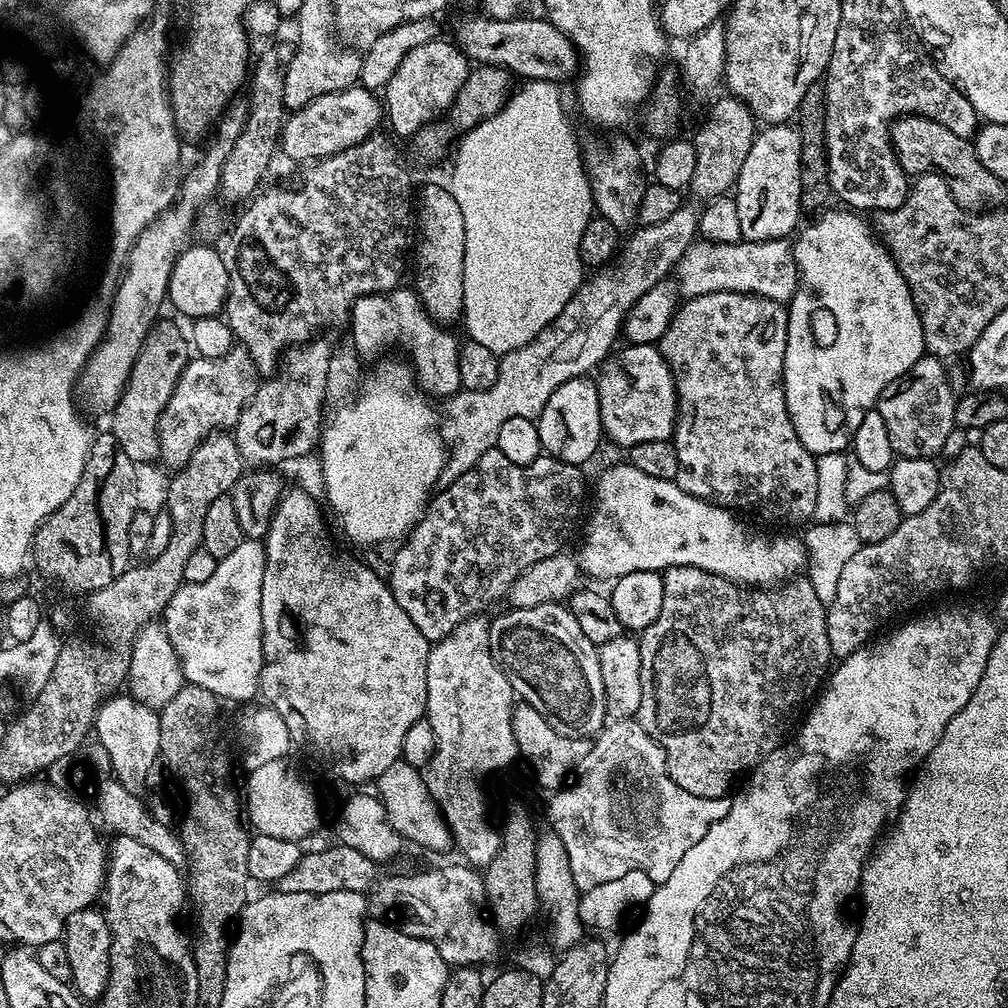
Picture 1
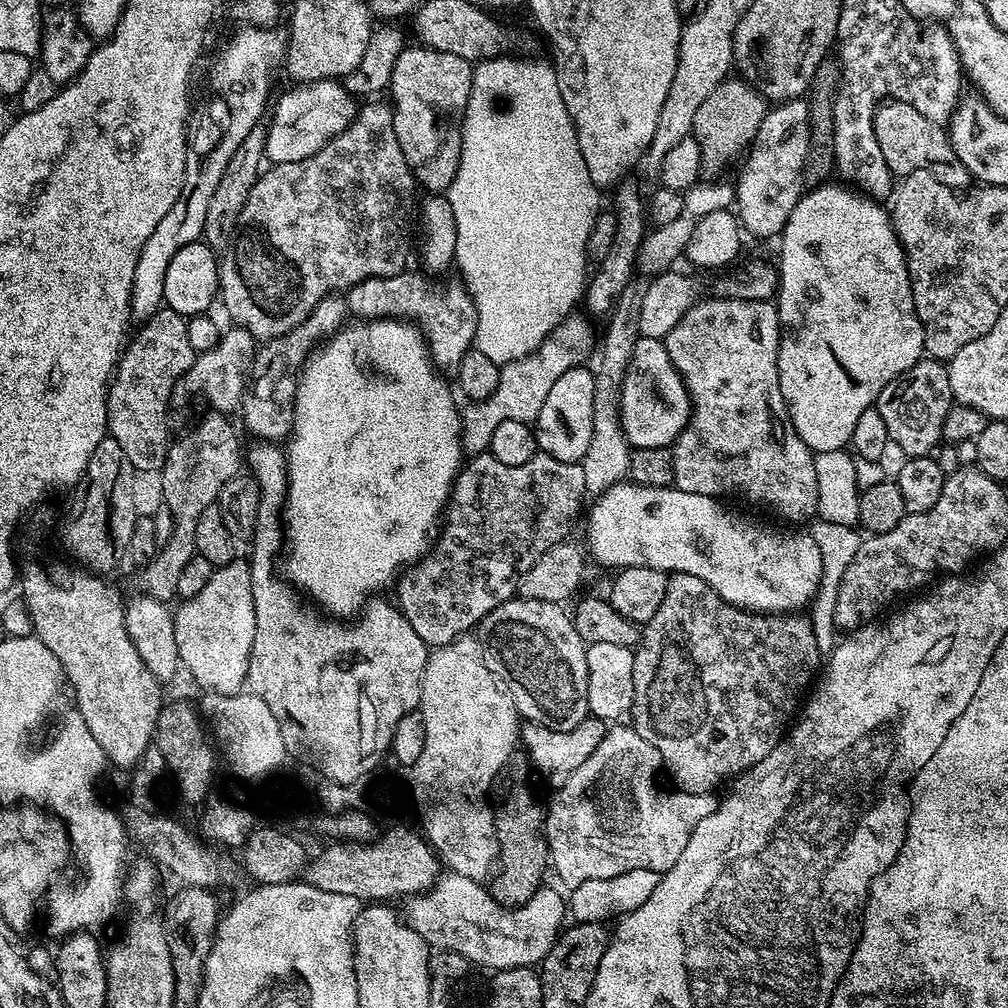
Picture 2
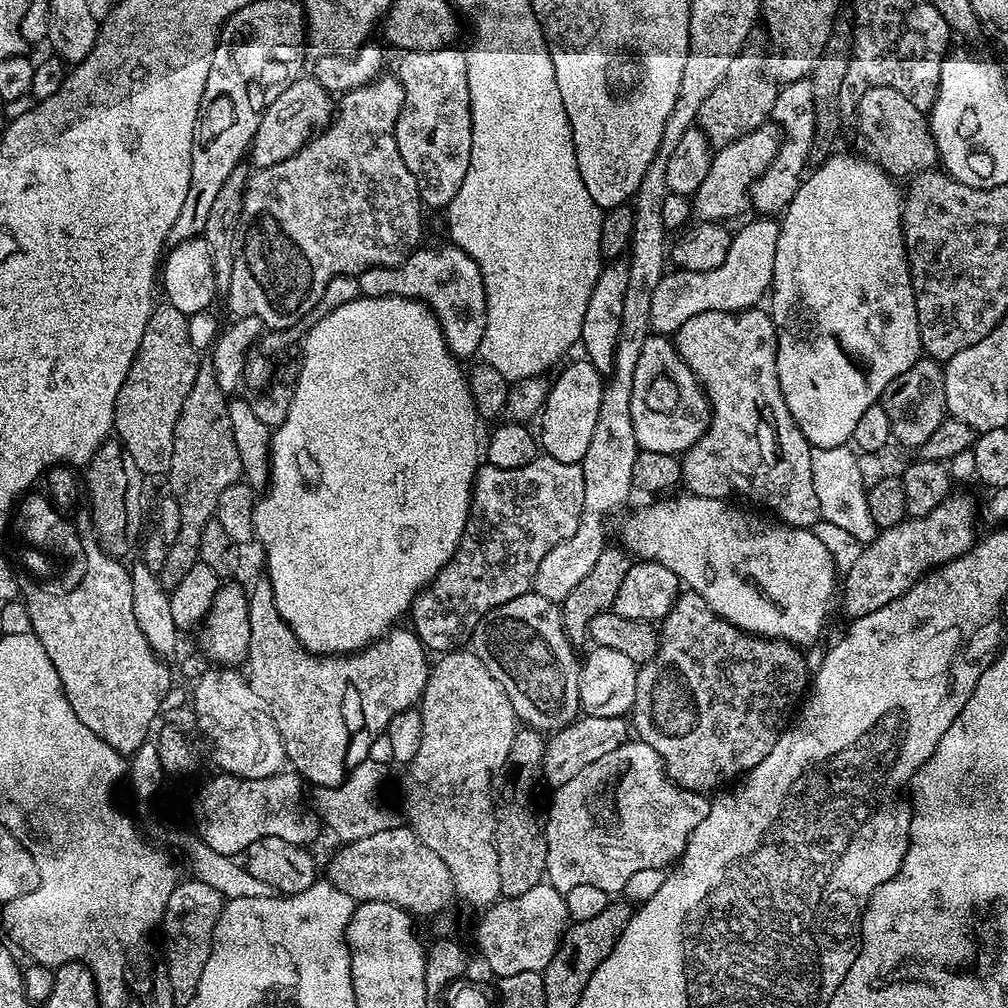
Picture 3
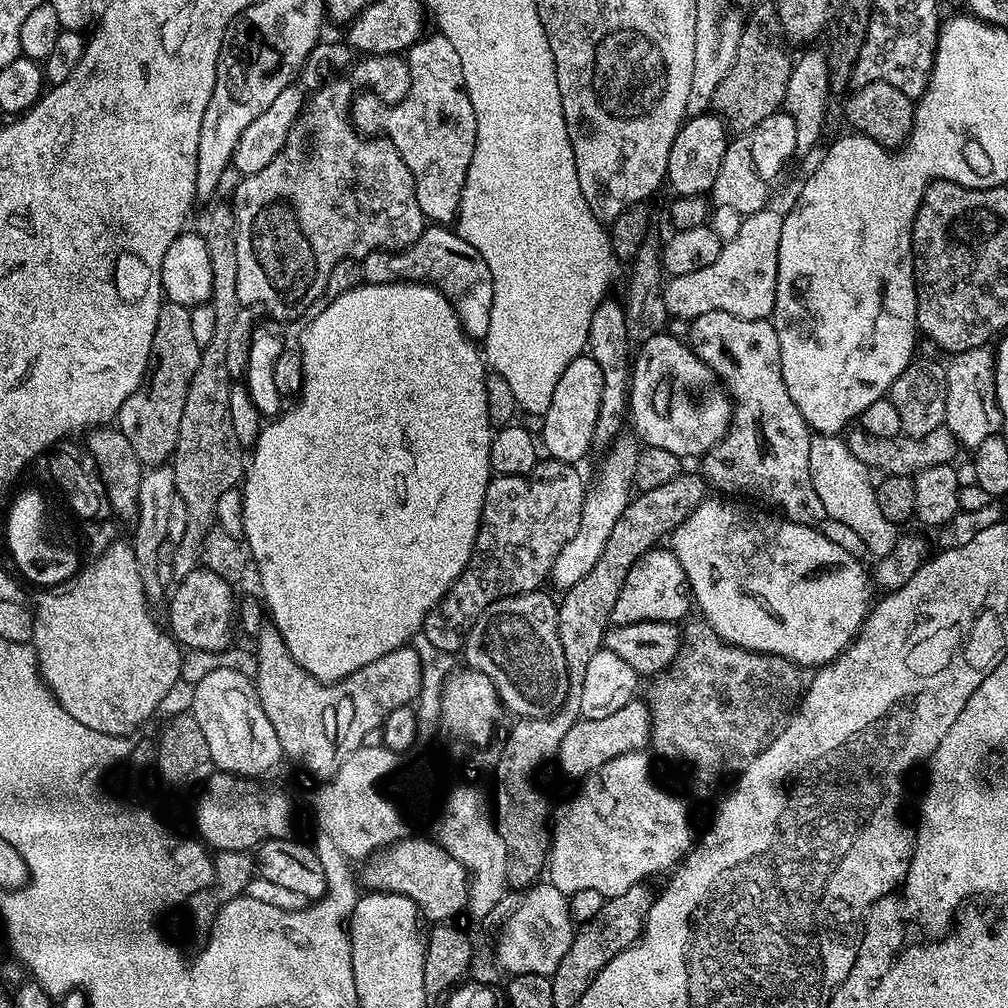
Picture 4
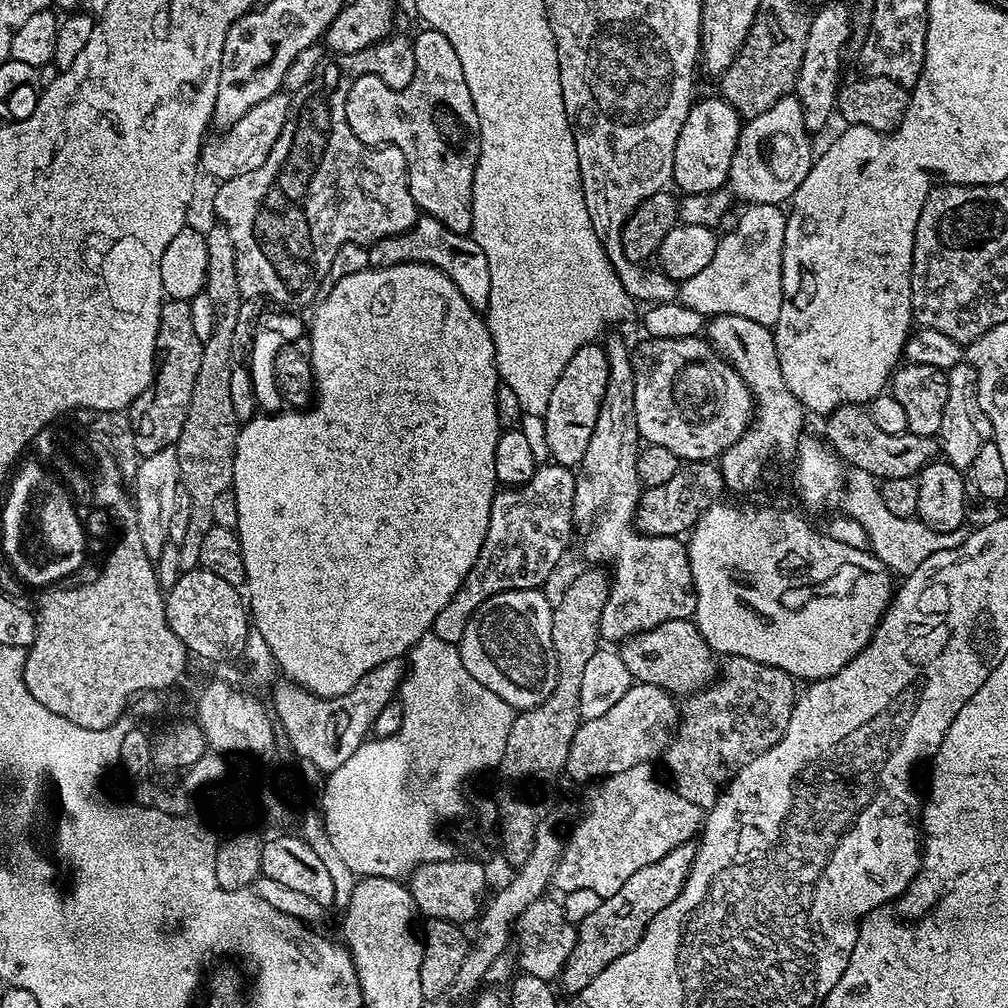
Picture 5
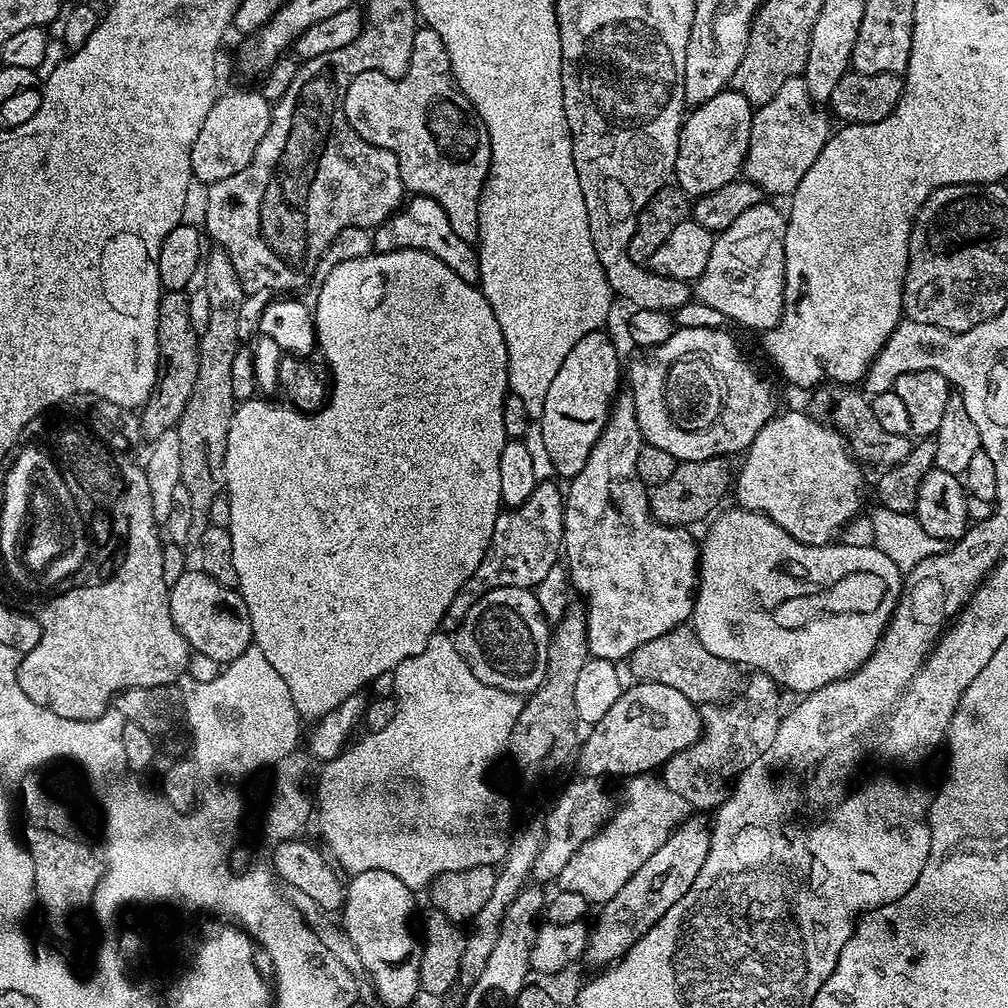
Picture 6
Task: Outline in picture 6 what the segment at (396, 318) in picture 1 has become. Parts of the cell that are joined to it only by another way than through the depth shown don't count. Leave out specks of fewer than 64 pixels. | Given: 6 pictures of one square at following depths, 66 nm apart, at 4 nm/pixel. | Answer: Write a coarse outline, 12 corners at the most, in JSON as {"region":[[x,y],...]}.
{"region":[[432,198],[405,199],[371,235],[377,252],[422,250],[458,278],[480,257]]}

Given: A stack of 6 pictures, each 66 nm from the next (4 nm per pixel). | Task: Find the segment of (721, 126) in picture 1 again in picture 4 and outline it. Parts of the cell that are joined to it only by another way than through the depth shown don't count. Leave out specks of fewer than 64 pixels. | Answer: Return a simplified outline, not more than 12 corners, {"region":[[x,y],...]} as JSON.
{"region":[[776,9],[747,17],[712,108],[733,133],[781,111],[793,57]]}

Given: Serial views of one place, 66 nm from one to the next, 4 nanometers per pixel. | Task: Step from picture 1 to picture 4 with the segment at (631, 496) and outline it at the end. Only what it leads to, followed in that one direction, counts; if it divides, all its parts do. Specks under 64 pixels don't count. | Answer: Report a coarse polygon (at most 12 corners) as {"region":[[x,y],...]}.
{"region":[[705,498],[670,534],[727,644],[815,670],[874,580],[819,527]]}

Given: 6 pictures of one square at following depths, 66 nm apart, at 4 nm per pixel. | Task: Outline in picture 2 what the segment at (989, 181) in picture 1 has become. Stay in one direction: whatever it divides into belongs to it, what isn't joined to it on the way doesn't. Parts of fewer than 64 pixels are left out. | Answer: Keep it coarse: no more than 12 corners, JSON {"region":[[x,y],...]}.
{"region":[[901,100],[872,113],[874,138],[893,177],[925,168],[969,187],[941,125]]}

